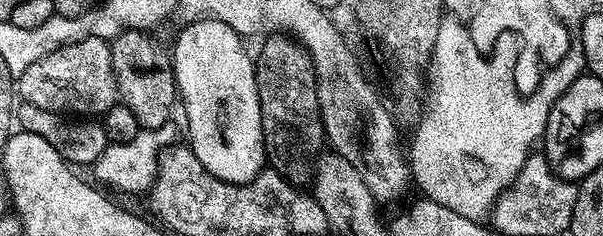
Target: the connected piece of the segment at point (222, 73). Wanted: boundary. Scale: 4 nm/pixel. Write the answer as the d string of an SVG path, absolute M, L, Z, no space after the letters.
M204 19L203 21L192 21L185 26L186 30L178 37L178 42L172 48L172 64L174 67L174 79L176 82L177 92L180 94L180 109L186 112L186 125L190 128L190 138L188 144L191 151L196 155L196 159L200 159L200 163L204 163L204 167L212 175L216 175L216 179L227 181L233 185L248 185L253 181L254 176L262 172L267 164L266 152L264 151L264 139L262 138L262 124L260 123L260 99L256 91L256 79L254 78L254 61L246 54L246 49L242 46L243 38L232 27L228 27L228 23L220 23L212 19Z

